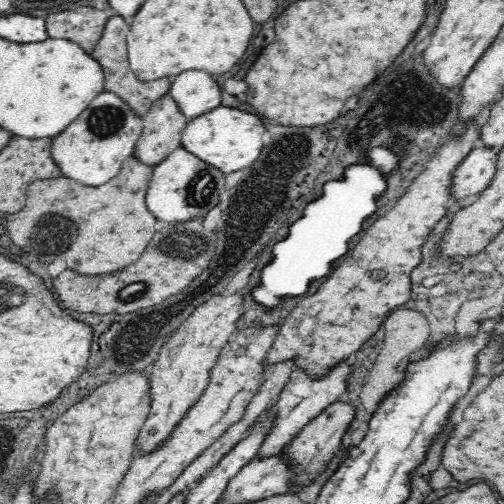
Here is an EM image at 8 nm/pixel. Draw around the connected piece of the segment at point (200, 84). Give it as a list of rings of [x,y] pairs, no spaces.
[[[182,72],[172,78],[169,93],[189,121],[214,110],[222,100],[218,84],[204,72]]]

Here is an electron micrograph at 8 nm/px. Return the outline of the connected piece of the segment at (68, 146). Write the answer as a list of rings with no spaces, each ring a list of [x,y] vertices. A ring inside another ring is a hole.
[[[103,91],[62,134],[52,140],[52,158],[66,178],[84,186],[102,186],[112,180],[120,172],[124,160],[132,156],[142,130],[142,118],[119,96]]]

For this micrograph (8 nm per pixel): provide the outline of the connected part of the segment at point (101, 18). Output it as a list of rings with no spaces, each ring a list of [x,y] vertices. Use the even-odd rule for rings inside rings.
[[[78,8],[76,12],[66,10],[46,18],[50,38],[66,38],[78,42],[86,54],[92,54],[94,46],[100,42],[106,22],[114,16],[114,10]]]

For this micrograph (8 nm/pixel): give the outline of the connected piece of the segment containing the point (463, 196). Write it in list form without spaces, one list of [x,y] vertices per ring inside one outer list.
[[[482,146],[474,148],[454,172],[453,197],[456,200],[470,201],[480,196],[483,190],[486,190],[496,174],[498,162],[498,147]]]

